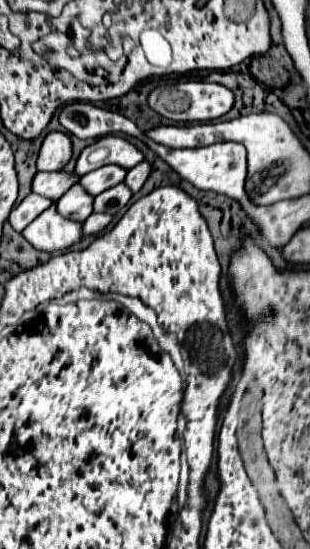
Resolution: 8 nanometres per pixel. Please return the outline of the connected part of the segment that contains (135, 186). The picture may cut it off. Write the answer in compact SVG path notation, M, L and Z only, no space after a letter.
M142 161L142 163L138 163L136 167L132 167L130 171L128 171L128 175L126 175L126 179L124 179L124 183L136 193L136 191L140 191L140 187L146 183L146 179L148 179L148 175L150 175L150 163L148 161Z

